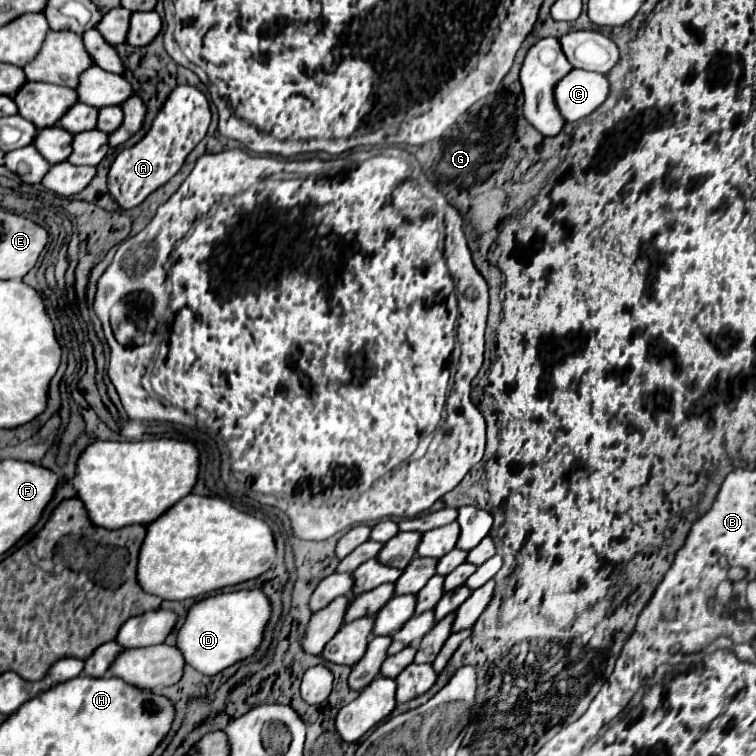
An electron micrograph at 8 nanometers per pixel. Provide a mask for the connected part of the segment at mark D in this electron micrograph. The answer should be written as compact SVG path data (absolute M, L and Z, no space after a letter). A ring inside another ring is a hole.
M239 590L209 596L189 610L183 628L177 634L177 648L201 674L219 674L225 668L257 654L265 626L271 618L271 600L261 590Z

